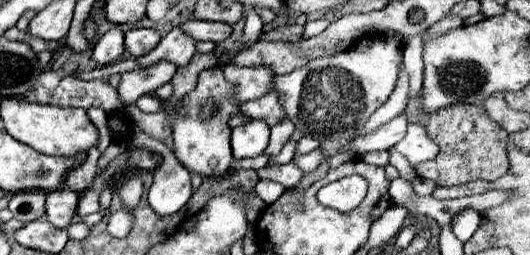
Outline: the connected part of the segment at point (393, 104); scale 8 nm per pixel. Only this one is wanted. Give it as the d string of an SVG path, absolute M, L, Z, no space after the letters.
M401 65L395 93L391 93L391 97L385 101L385 105L379 107L379 109L373 113L373 117L367 121L367 125L363 125L363 129L361 129L357 135L371 133L371 131L375 131L379 125L383 125L383 123L391 121L393 117L401 115L403 109L405 109L405 103L407 103L407 91L409 91L409 73L407 73L407 69Z

